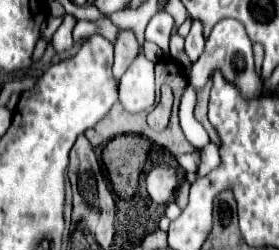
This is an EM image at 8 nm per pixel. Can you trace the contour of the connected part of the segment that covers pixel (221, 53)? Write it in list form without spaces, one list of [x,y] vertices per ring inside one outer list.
[[[225,18],[225,20],[221,20],[221,22],[213,28],[213,32],[211,32],[207,44],[205,44],[205,52],[203,52],[201,58],[193,64],[193,70],[191,70],[191,72],[193,72],[195,76],[199,76],[199,78],[207,78],[211,70],[219,70],[219,72],[225,76],[225,80],[233,82],[233,84],[239,88],[239,92],[241,92],[241,96],[243,96],[245,100],[253,100],[253,98],[257,98],[257,96],[261,94],[261,84],[263,84],[263,82],[261,82],[259,76],[255,74],[251,40],[249,40],[249,36],[247,36],[247,32],[245,32],[245,28],[243,28],[243,24],[241,24],[239,20]]]

